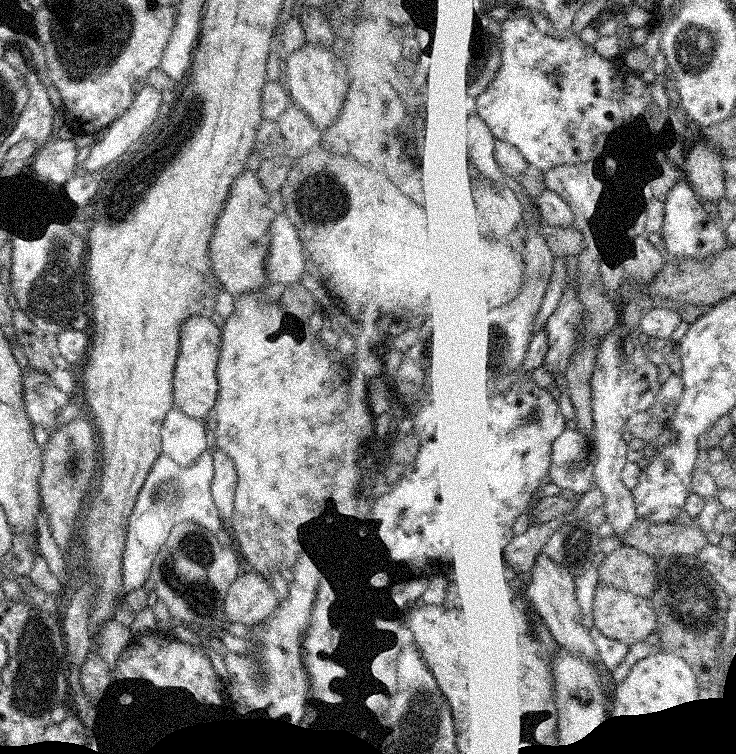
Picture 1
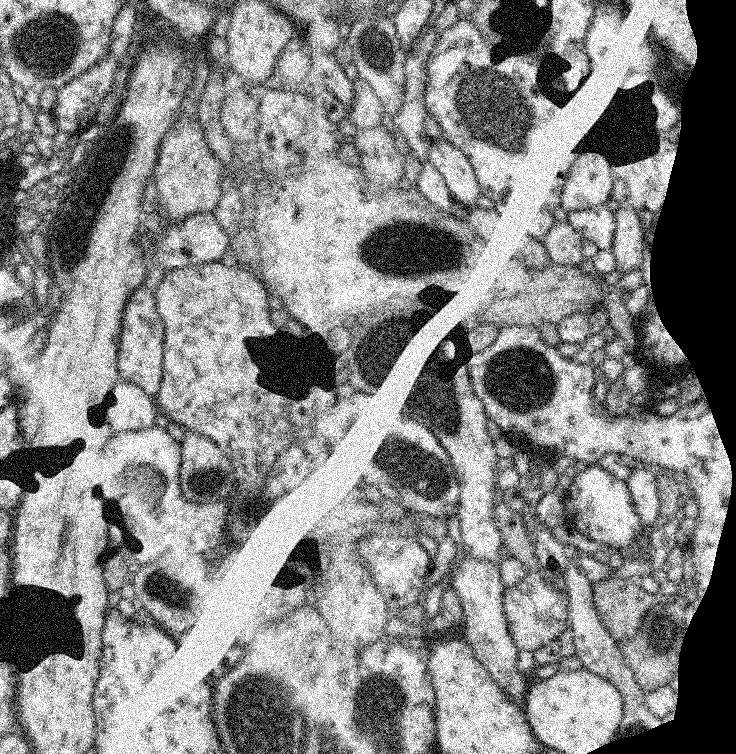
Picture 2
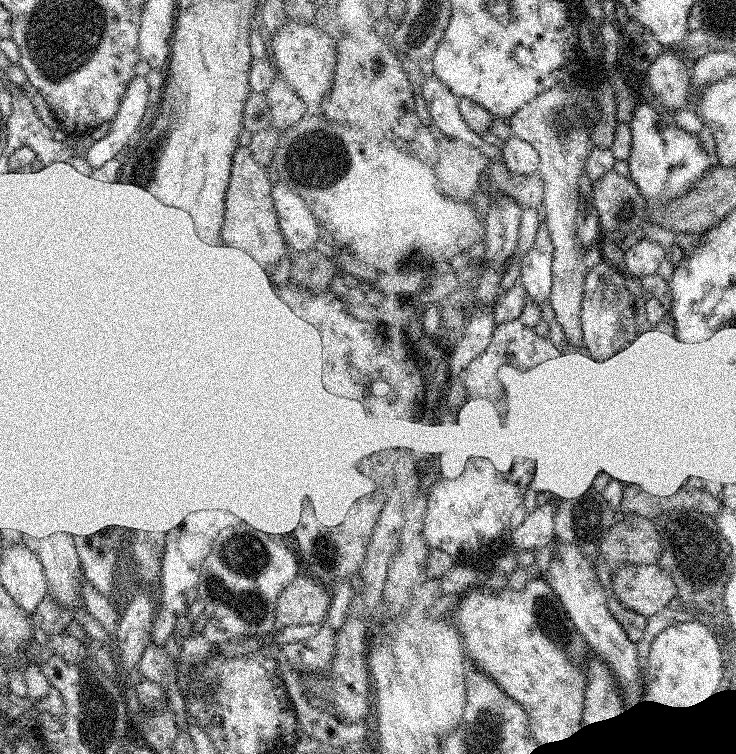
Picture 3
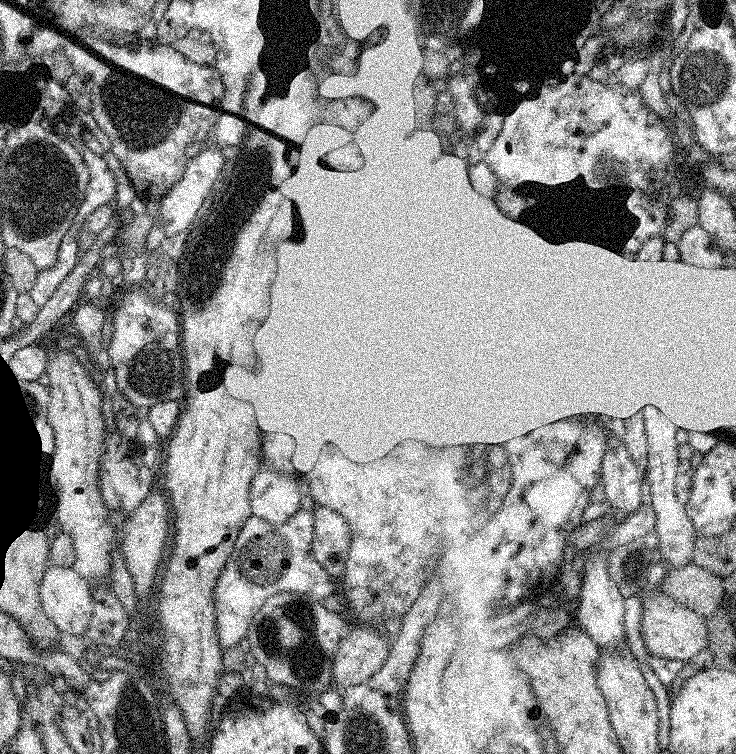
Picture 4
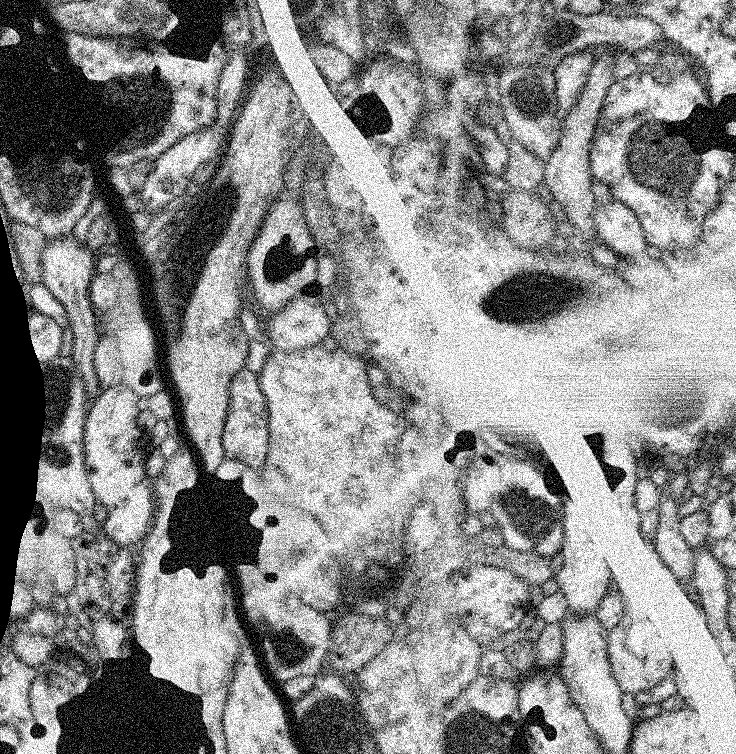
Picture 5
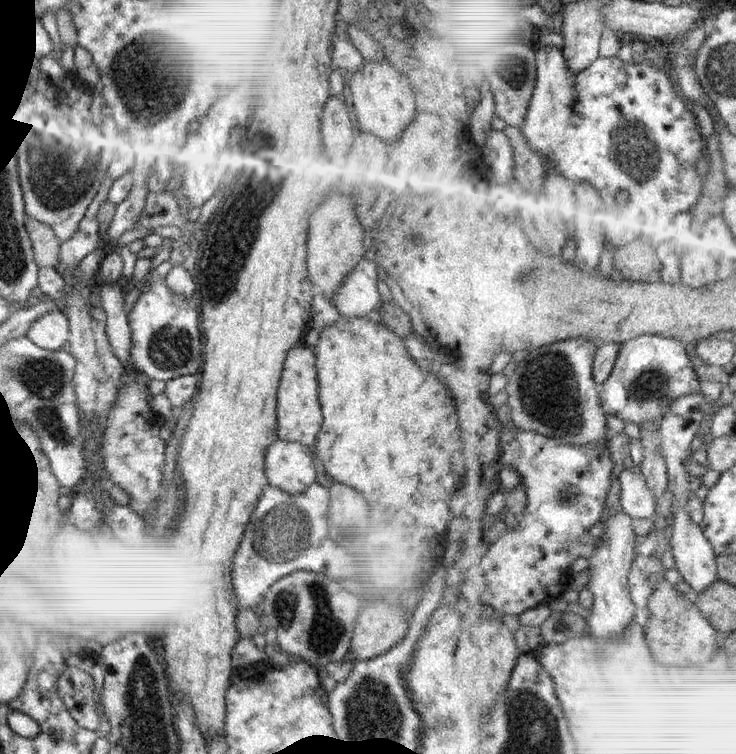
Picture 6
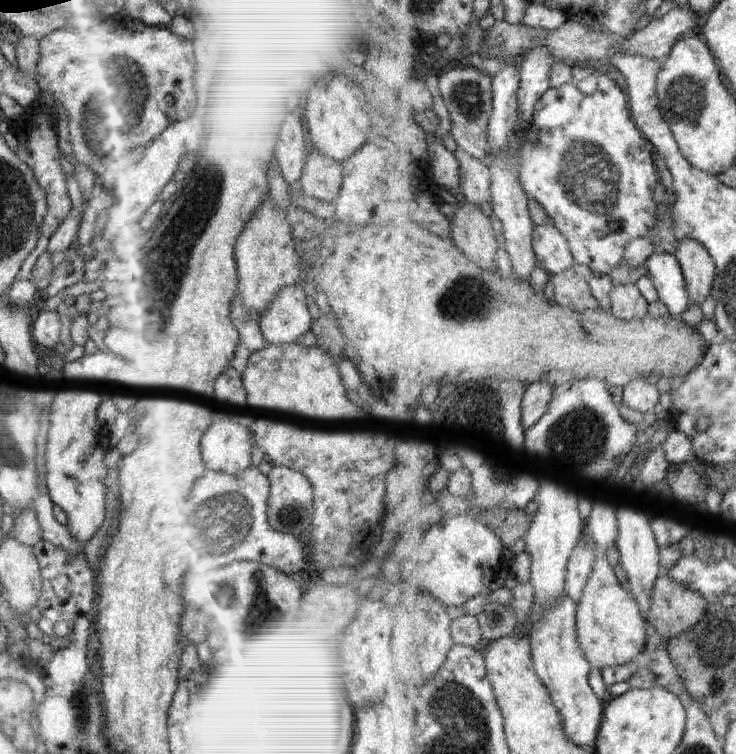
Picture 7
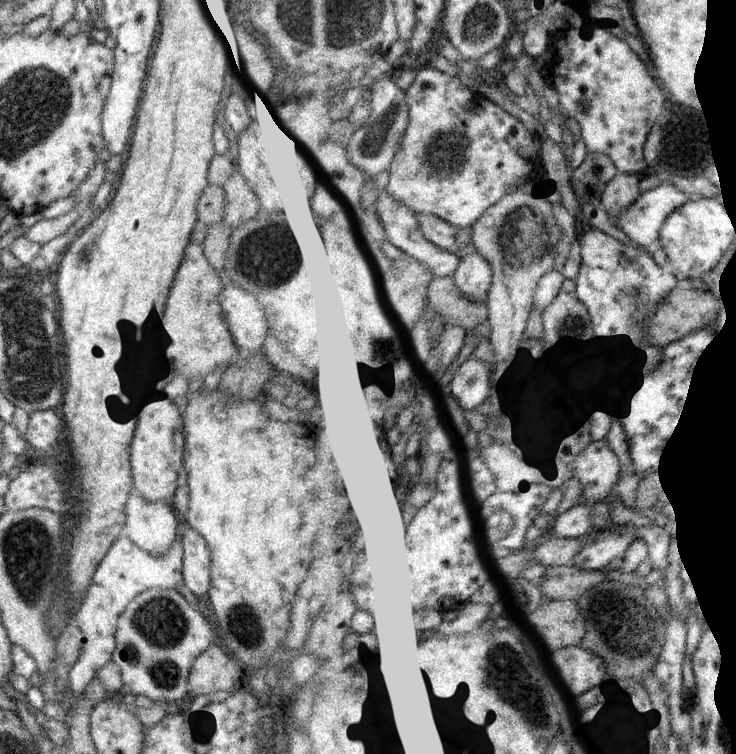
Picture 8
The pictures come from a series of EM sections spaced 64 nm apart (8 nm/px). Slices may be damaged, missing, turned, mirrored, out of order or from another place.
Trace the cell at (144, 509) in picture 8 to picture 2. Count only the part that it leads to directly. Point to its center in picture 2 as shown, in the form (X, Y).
(129, 407)

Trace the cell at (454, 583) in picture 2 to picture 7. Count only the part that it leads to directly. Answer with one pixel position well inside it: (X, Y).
(559, 657)

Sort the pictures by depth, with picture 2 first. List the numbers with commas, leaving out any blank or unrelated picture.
2, 5, 7, 6, 4, 1, 3, 8

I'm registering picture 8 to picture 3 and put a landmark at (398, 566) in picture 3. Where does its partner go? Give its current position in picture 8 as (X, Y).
(316, 631)

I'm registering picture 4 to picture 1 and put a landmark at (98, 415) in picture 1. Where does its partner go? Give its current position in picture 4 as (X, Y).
(182, 488)

